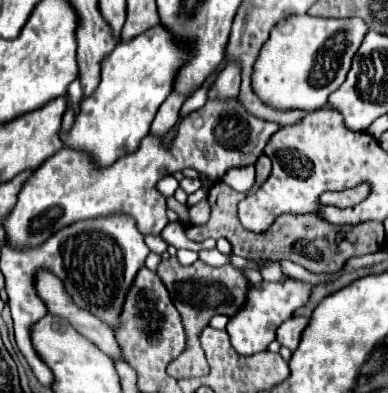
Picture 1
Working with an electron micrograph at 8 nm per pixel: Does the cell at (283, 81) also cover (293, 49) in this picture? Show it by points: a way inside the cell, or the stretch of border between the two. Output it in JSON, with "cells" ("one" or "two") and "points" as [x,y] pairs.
{"cells":"one","points":[[293,69]]}

